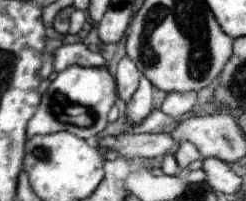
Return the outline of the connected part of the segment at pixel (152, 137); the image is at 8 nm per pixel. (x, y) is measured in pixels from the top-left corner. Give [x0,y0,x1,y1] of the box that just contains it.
[100,134,178,158]

